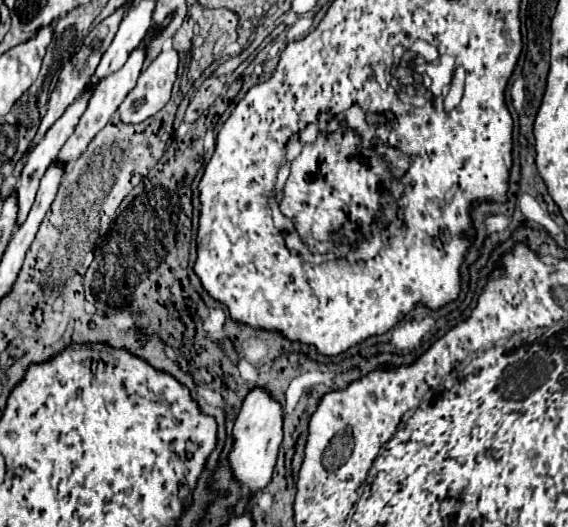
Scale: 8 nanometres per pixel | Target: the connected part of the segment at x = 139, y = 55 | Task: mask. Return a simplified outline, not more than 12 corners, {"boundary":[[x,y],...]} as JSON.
{"boundary":[[148,37],[122,69],[98,83],[80,123],[58,155],[82,155],[136,85]]}

